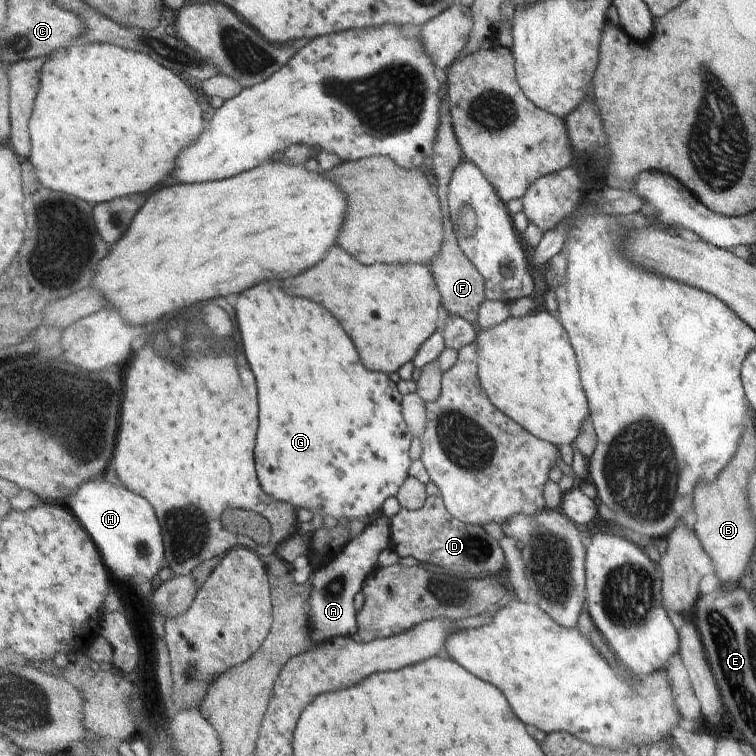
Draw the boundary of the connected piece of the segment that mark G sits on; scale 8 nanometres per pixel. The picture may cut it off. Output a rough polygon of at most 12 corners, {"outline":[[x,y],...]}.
{"outline":[[236,299],[275,500],[371,524],[403,395],[323,305]]}

